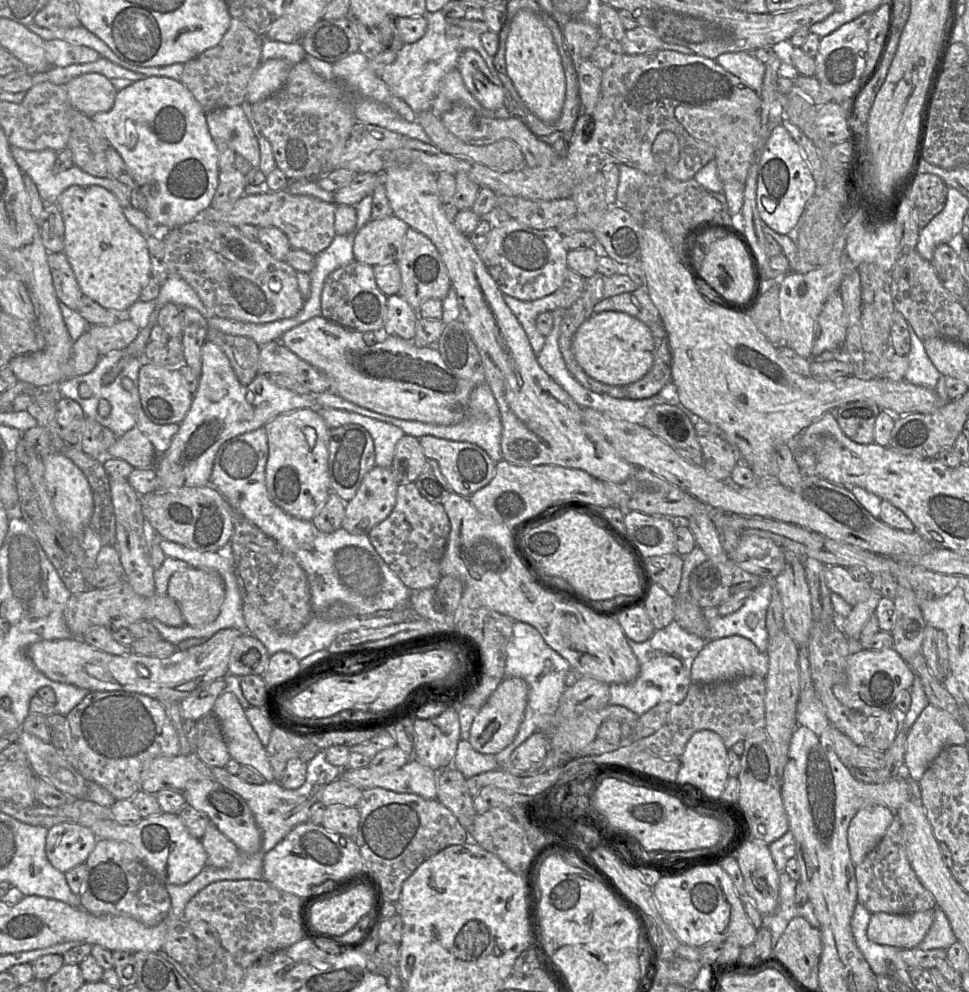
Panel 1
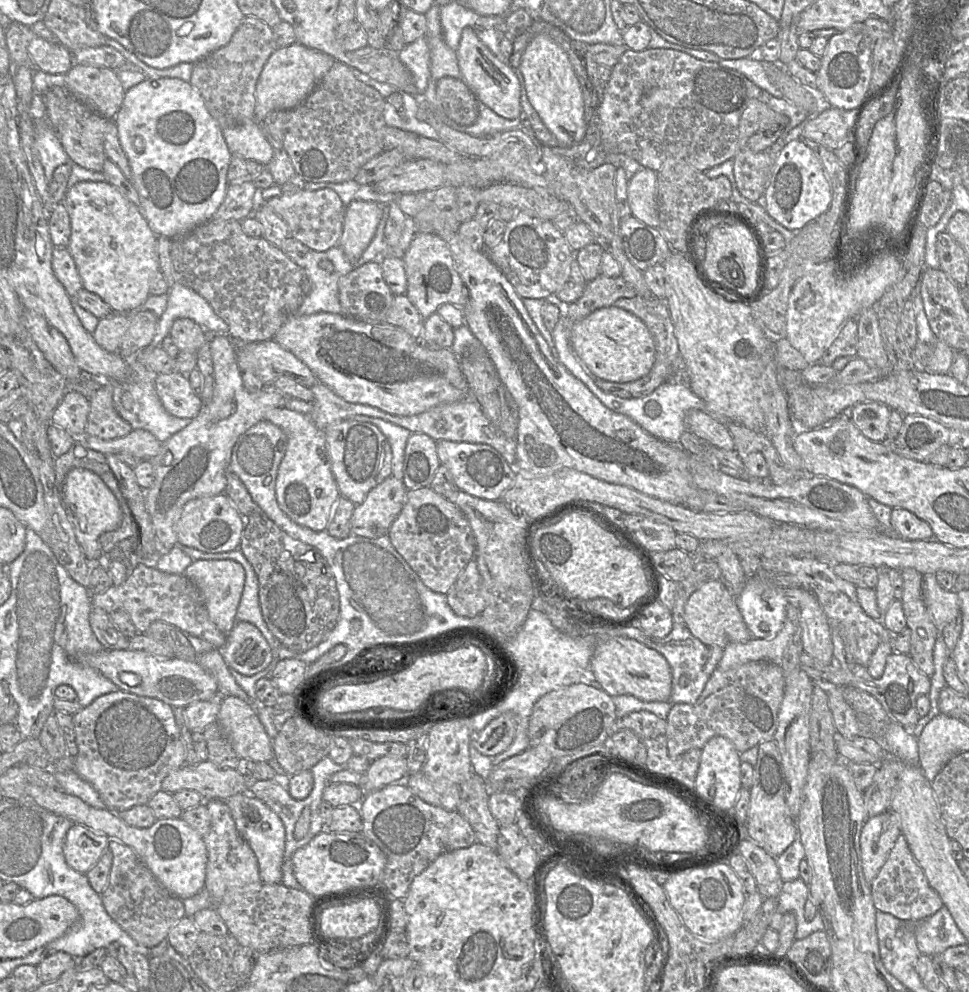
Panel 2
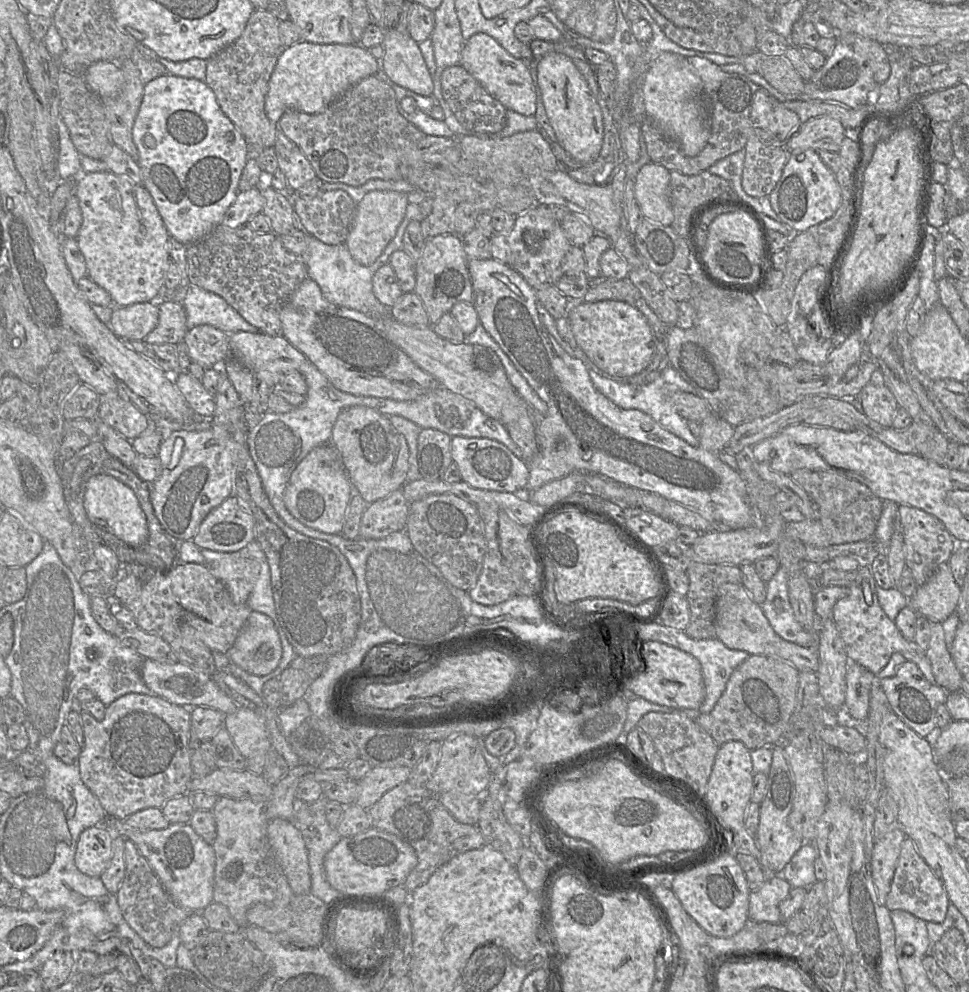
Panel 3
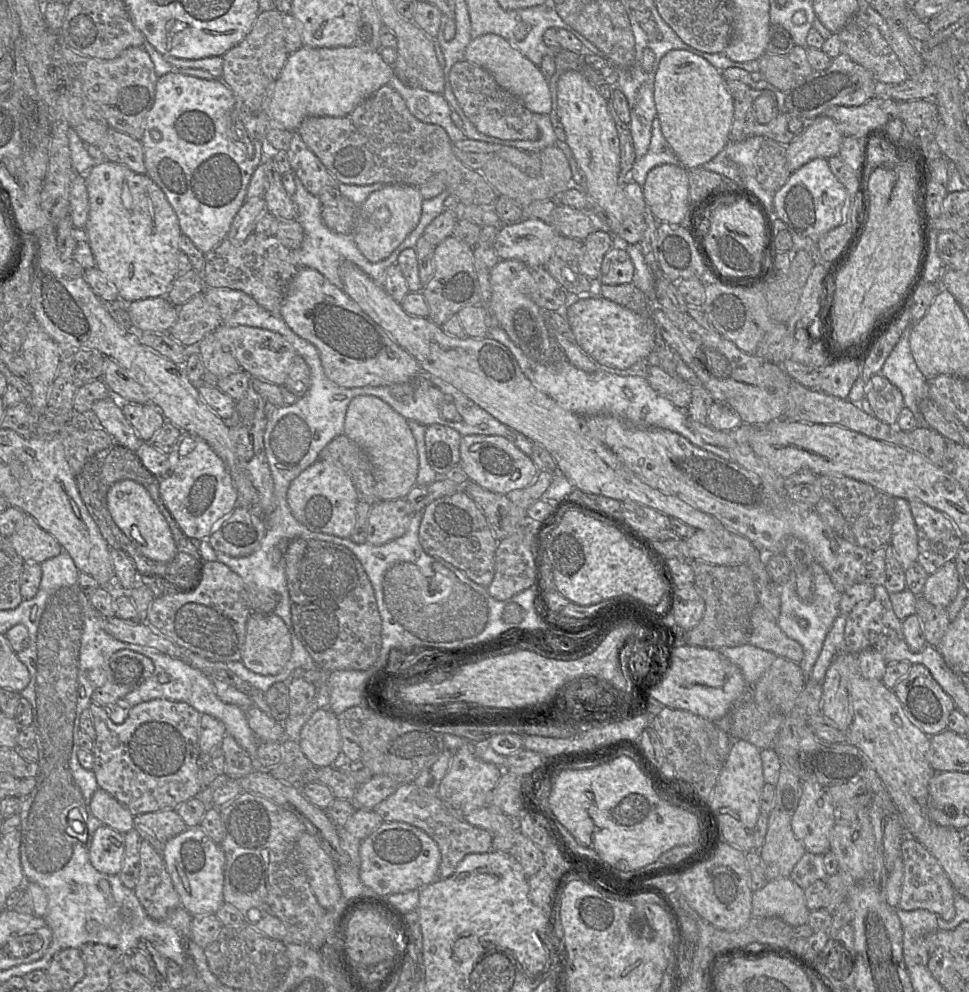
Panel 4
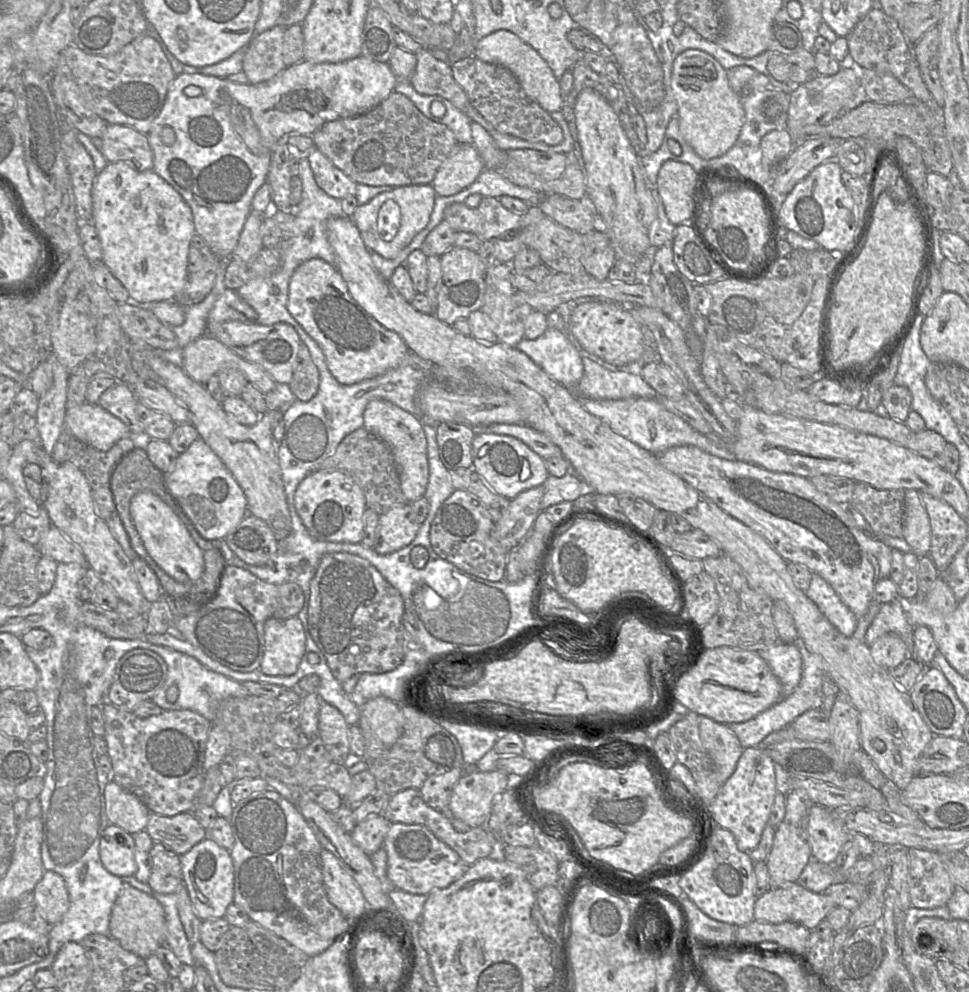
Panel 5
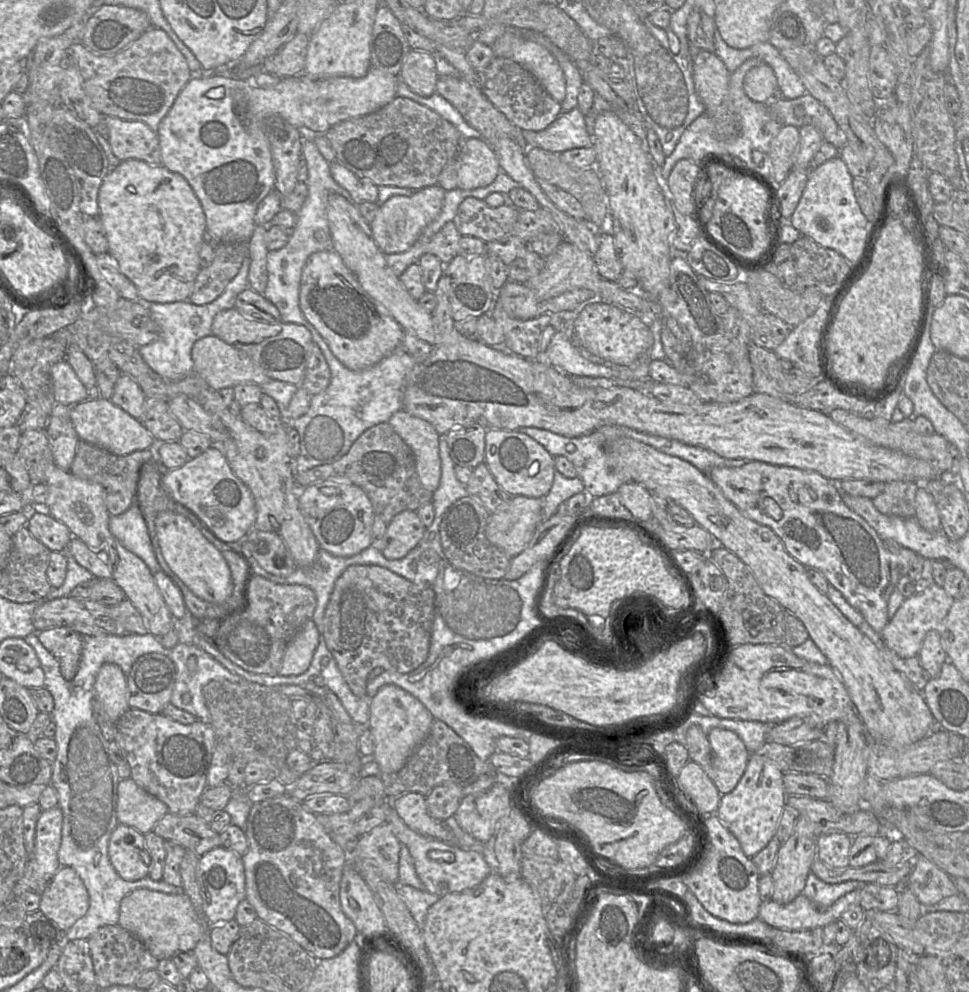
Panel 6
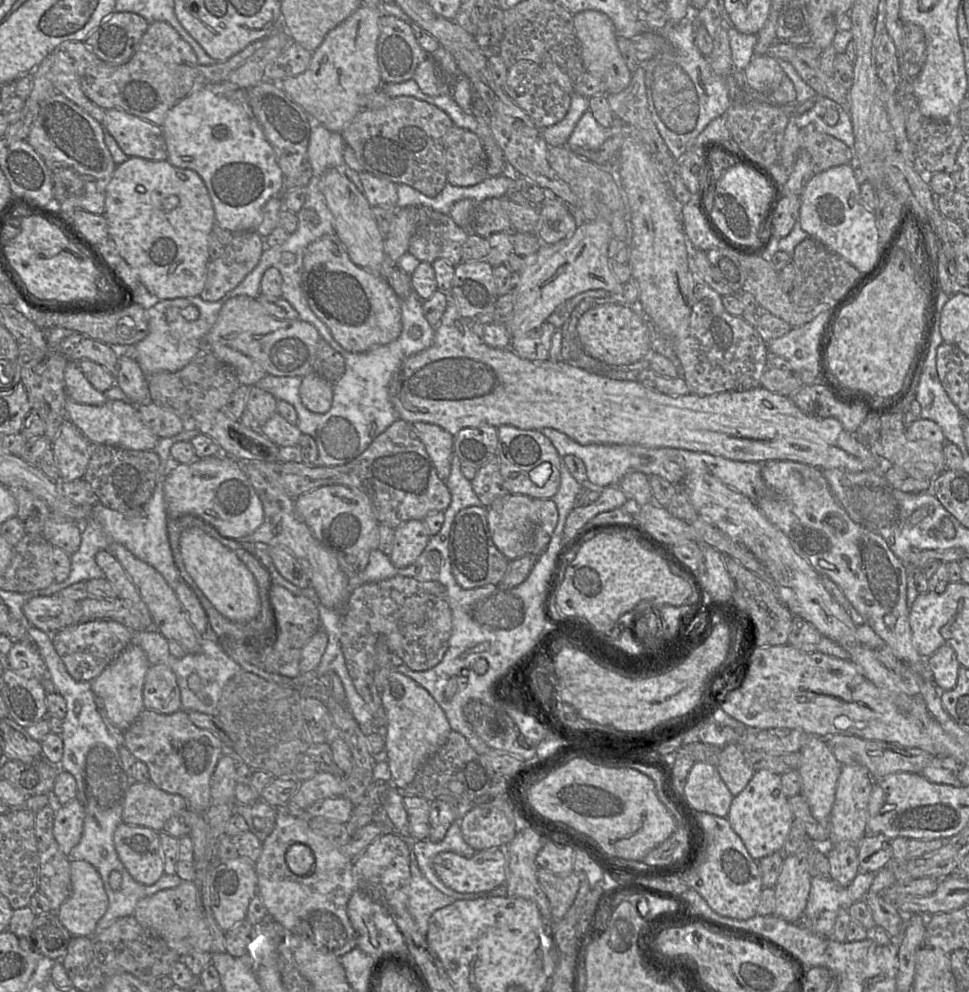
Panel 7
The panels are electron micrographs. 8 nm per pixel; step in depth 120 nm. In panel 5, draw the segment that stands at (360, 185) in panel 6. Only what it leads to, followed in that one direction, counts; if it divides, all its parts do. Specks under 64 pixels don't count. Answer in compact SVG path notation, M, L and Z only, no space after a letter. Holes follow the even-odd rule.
M313 148L306 158L317 185L326 194L337 199L355 195L357 183L338 169L323 153Z

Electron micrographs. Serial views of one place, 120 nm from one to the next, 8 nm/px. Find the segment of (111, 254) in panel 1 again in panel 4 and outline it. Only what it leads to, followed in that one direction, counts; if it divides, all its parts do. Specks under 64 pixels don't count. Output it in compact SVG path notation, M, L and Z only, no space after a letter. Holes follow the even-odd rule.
M105 162L85 173L89 212L85 230L98 268L112 283L119 298L129 304L141 299L166 297L177 278L179 239L182 236L179 221L163 191L147 175L137 174L122 164Z

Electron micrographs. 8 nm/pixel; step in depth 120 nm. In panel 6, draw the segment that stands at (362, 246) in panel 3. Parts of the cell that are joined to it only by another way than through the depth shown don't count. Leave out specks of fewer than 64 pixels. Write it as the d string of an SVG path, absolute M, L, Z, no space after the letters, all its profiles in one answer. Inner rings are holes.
M432 185L417 190L411 196L395 195L380 204L374 219L369 223L376 244L385 254L402 253L419 238L424 229L441 210L445 189Z

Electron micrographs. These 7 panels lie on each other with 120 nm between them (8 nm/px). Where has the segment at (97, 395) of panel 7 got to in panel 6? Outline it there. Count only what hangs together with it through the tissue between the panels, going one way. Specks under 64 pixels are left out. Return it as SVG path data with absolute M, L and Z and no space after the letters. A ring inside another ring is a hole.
M65 359L52 366L50 381L57 403L74 406L91 397L91 391L79 380L75 371Z

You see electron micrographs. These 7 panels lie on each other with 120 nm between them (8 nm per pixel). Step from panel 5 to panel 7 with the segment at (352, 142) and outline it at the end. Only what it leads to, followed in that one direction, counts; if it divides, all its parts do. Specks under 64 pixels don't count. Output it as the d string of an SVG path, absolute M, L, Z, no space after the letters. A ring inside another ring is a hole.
M398 96L378 109L362 110L341 131L346 146L353 149L362 169L396 184L406 184L421 193L436 197L448 183L446 178L443 137L453 121L435 105L410 96Z

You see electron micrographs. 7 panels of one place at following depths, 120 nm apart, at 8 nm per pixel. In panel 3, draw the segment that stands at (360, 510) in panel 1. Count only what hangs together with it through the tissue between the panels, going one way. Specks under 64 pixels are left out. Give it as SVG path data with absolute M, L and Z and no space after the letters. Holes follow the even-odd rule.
M402 489L392 492L385 498L369 504L360 523L360 536L364 539L382 539L405 530L409 513L409 503Z

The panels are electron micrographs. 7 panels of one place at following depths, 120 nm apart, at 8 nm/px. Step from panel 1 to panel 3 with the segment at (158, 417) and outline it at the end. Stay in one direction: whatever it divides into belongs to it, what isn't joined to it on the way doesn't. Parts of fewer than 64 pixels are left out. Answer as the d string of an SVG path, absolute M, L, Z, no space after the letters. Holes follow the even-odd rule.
M189 374L173 375L173 382L176 384L189 406L194 412L204 418L212 418L215 411L215 399L200 380Z

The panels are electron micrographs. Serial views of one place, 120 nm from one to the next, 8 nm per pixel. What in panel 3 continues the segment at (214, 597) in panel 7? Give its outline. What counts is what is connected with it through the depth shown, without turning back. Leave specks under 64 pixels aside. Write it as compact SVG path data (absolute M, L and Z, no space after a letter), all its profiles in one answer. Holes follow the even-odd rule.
M103 473L90 477L85 485L83 502L89 520L96 526L130 546L138 547L147 541L148 523L139 500L134 491L118 479Z

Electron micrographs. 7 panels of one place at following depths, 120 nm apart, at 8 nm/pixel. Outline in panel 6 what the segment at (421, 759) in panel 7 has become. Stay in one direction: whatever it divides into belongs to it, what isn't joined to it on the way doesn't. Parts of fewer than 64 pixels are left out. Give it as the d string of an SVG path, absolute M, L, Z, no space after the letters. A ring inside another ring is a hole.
M393 684L379 689L377 694L369 700L369 710L370 718L367 725L374 740L372 755L381 773L398 772L427 737L435 719L417 698Z

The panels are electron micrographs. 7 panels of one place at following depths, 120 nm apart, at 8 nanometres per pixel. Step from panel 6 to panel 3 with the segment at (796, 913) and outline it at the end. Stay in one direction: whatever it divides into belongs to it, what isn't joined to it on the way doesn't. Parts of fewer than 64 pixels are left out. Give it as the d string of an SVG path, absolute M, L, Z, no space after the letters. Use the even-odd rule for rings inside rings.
M767 875L764 883L749 894L748 919L756 923L779 923L779 904L784 900L791 885L780 875Z

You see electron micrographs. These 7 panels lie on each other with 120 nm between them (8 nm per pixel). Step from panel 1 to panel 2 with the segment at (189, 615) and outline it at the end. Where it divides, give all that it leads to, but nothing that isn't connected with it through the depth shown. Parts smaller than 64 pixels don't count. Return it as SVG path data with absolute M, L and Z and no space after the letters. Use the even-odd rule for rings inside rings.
M194 560L183 573L198 587L209 618L219 630L229 633L237 623L236 612L239 606L244 584L245 570L237 561L223 560Z

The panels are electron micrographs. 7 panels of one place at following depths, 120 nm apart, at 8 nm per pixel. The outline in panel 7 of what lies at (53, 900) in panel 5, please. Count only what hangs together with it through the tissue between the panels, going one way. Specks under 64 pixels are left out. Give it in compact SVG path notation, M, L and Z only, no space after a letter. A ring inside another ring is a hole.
M71 861L71 894L55 912L71 936L91 937L108 908L98 871L86 861Z

